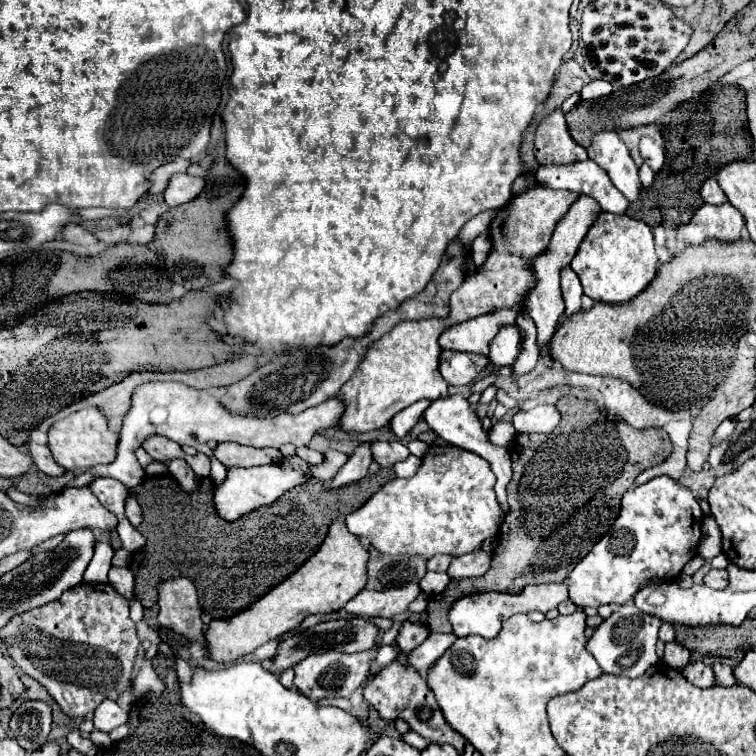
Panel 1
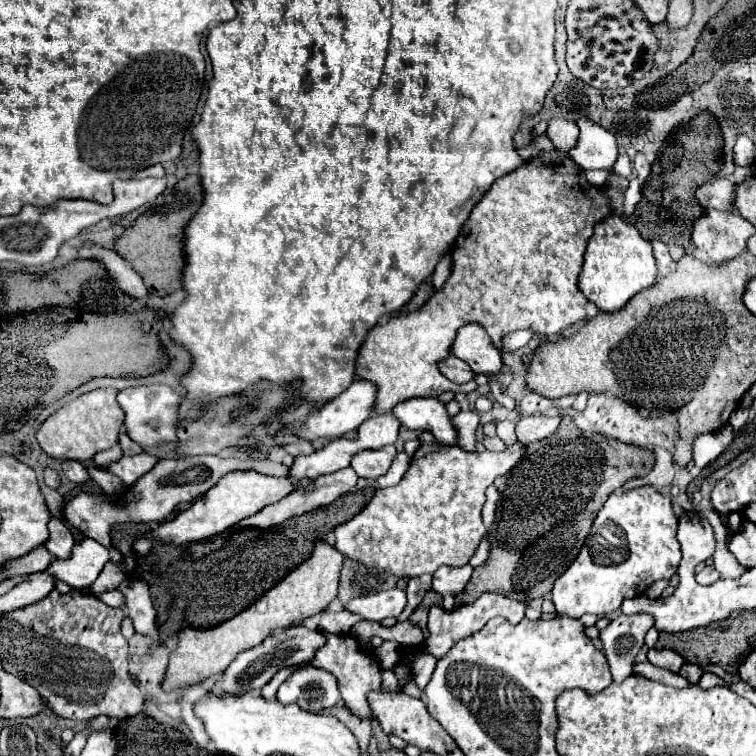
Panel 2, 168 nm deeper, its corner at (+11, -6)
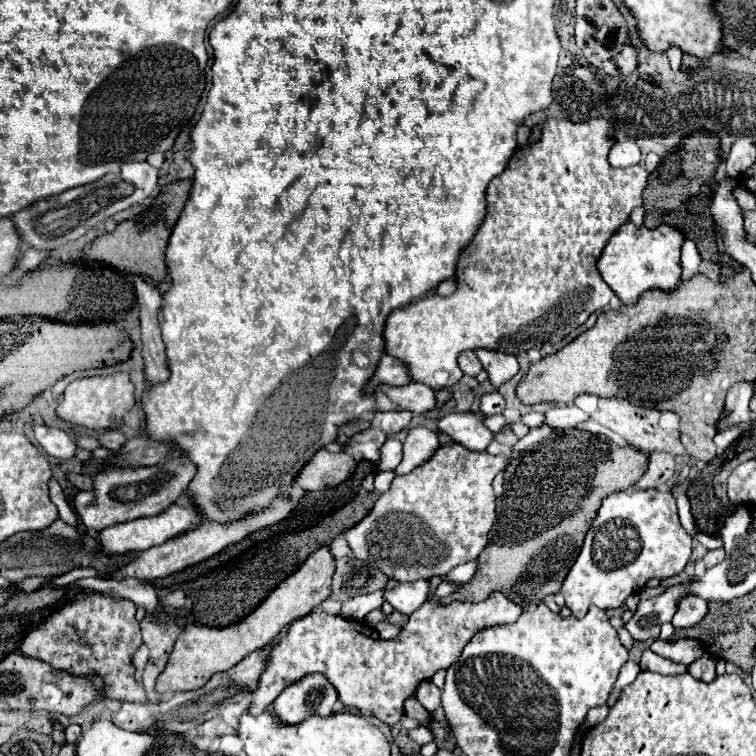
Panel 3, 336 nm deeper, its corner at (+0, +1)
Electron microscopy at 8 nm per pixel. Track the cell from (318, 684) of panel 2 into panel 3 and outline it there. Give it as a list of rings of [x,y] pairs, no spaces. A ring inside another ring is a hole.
[[[310,674],[284,688],[274,700],[272,710],[282,724],[300,724],[314,714],[330,716],[336,698],[336,690],[322,674]]]

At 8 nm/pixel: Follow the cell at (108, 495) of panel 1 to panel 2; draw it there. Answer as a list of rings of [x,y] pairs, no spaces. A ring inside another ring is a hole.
[[[63,461],[61,463],[61,469],[63,469],[63,475],[69,481],[73,481],[75,485],[85,485],[87,481],[91,481],[91,475],[89,475],[85,463],[79,463],[79,461]]]

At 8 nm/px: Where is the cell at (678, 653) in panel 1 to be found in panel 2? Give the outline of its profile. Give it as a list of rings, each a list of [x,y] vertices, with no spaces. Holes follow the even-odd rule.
[[[649,649],[647,653],[649,661],[655,665],[655,667],[661,667],[661,669],[667,669],[667,671],[673,671],[673,673],[679,673],[679,669],[683,667],[683,657],[671,649]]]

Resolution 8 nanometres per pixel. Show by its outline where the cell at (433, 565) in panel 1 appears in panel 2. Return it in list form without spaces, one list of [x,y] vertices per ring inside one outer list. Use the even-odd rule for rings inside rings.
[[[421,575],[421,577],[413,577],[409,579],[409,585],[407,585],[407,605],[403,609],[403,613],[397,617],[399,621],[407,621],[409,615],[415,611],[415,607],[421,603],[421,599],[425,597],[425,593],[431,589],[431,581],[433,577],[431,575]]]

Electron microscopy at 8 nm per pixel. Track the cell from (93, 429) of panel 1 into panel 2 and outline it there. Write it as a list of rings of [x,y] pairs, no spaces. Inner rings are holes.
[[[107,387],[107,389],[95,389],[87,395],[81,395],[55,411],[37,431],[37,441],[41,449],[59,461],[65,459],[75,459],[75,461],[89,461],[93,459],[95,453],[105,451],[117,443],[121,421],[123,421],[123,411],[119,403],[115,401],[117,391]]]

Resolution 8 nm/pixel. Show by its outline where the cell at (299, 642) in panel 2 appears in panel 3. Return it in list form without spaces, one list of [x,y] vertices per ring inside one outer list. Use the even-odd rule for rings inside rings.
[[[258,652],[248,654],[242,662],[238,662],[234,668],[214,674],[206,686],[190,692],[176,692],[174,696],[152,702],[152,704],[134,704],[124,702],[118,712],[112,714],[112,722],[128,732],[146,732],[146,730],[164,730],[170,734],[190,734],[190,730],[196,730],[202,722],[210,720],[212,716],[218,716],[228,704],[238,704],[244,698],[250,696],[250,692],[256,688],[256,680],[260,672],[264,670],[266,656],[260,656]]]

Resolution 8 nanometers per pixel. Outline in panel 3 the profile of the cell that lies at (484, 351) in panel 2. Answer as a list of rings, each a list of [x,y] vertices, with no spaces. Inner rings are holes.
[[[484,348],[476,350],[476,356],[482,362],[482,368],[490,372],[488,380],[494,388],[500,388],[504,382],[508,382],[518,372],[516,356],[496,352],[496,350],[484,350]]]

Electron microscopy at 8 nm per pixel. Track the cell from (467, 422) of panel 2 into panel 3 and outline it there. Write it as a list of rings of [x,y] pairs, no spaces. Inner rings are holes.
[[[462,412],[462,414],[448,414],[440,418],[438,430],[446,432],[454,442],[464,444],[472,452],[484,452],[492,442],[494,434],[482,424],[482,412]]]

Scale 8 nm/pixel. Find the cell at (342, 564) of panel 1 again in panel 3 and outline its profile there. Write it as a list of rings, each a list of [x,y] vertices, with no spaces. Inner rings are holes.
[[[322,546],[316,552],[312,552],[306,558],[306,562],[292,576],[288,576],[274,592],[270,592],[268,598],[252,612],[252,616],[246,616],[244,620],[228,628],[188,624],[176,640],[164,672],[156,680],[156,692],[170,694],[180,690],[184,692],[184,690],[202,688],[214,674],[226,672],[228,668],[236,666],[246,654],[270,644],[284,626],[310,614],[316,606],[320,606],[320,602],[328,598],[332,574],[334,574],[334,558],[328,552],[328,548]]]

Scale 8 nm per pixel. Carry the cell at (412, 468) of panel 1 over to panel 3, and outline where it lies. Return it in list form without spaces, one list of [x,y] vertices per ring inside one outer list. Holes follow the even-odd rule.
[[[376,472],[376,478],[374,478],[376,492],[386,492],[390,488],[390,482],[392,480],[394,480],[394,474],[392,472]]]

